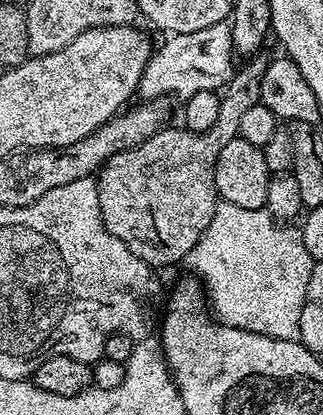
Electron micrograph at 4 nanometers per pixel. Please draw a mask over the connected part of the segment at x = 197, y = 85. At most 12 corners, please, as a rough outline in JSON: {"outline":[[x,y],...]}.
{"outline":[[227,23],[172,34],[148,59],[144,98],[189,100],[232,80]]}

